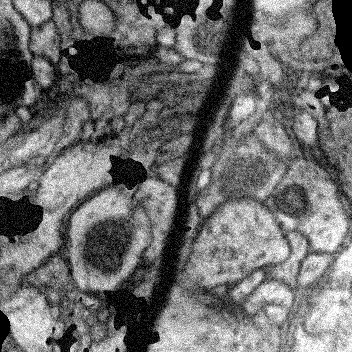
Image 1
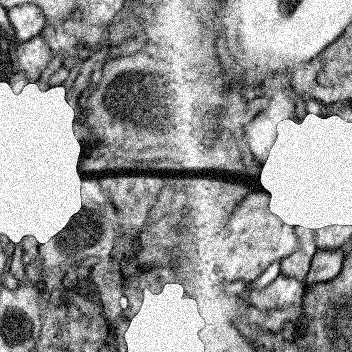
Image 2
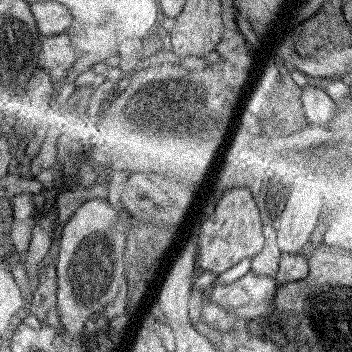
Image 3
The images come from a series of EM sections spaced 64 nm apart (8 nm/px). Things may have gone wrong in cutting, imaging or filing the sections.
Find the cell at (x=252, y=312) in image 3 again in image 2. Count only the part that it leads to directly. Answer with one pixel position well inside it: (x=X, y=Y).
(x=279, y=292)

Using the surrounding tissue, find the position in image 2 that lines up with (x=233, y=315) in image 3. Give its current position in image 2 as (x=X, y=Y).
(x=271, y=318)

